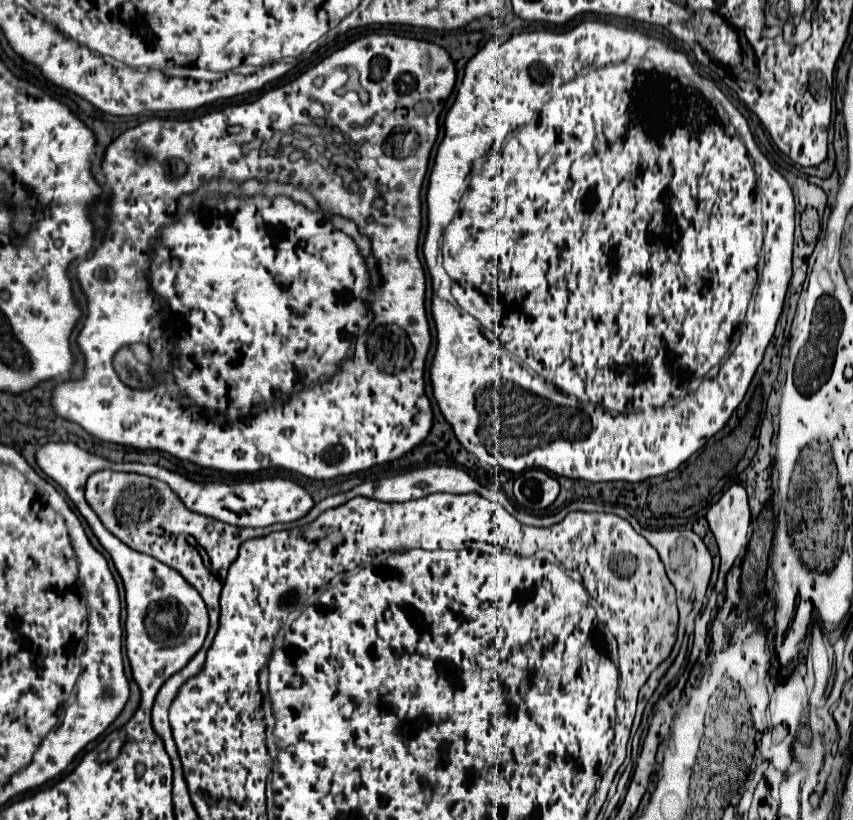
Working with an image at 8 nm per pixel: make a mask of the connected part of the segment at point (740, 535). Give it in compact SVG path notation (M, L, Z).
M740 484L730 486L708 510L706 518L720 548L721 563L717 583L724 585L724 591L718 592L722 597L725 594L726 574L730 572L734 560L746 552L748 546L746 534L750 526L750 506L746 490Z

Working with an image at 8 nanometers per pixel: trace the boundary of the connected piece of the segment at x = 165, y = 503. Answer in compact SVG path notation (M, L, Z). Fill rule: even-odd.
M92 474L86 484L86 502L98 514L102 524L126 546L154 556L156 560L178 570L204 598L212 614L212 626L216 626L214 618L220 612L218 600L224 578L230 564L236 560L240 544L248 538L260 538L272 532L272 528L236 528L214 518L190 512L168 484L140 474Z

